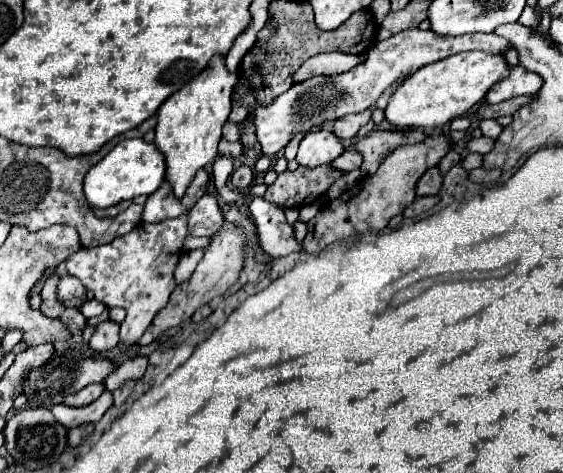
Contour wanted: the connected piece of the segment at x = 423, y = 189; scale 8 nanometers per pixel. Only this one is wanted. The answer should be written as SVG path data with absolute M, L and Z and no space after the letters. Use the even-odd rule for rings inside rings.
M433 167L433 169L425 171L421 181L417 183L417 195L437 195L441 183L443 183L443 175L441 175L439 167Z

